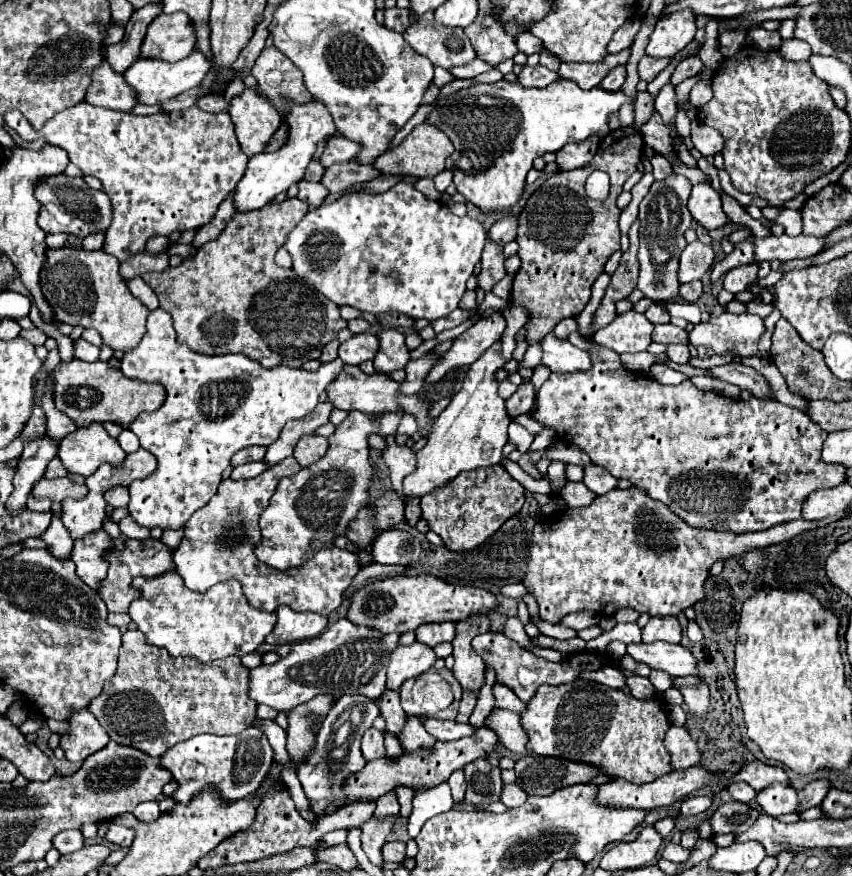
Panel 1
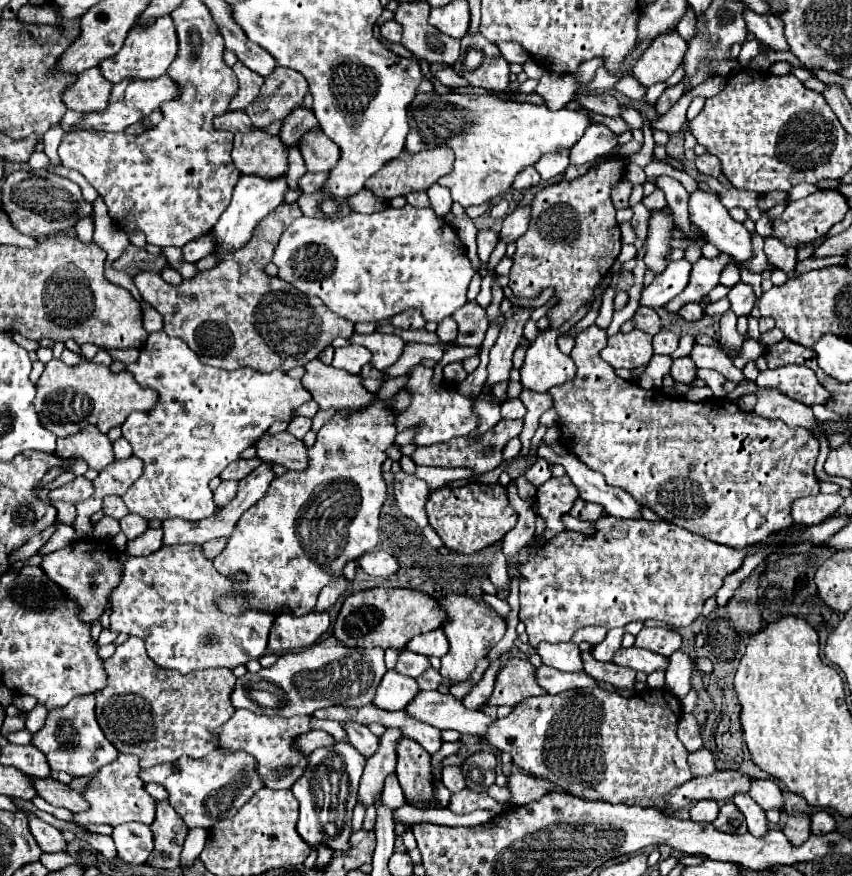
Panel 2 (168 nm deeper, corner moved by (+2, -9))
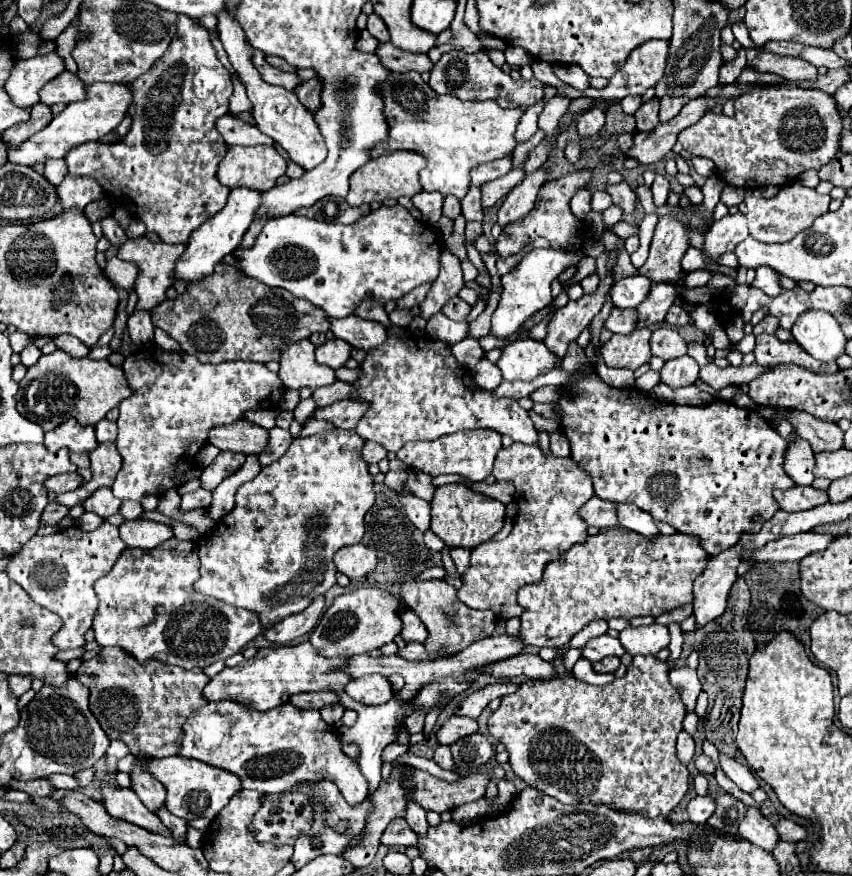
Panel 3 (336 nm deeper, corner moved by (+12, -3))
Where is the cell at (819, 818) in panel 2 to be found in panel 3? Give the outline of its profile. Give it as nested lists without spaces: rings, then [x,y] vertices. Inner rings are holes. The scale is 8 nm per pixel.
[[[780,819],[780,823],[776,825],[776,831],[784,841],[802,841],[808,837],[808,829],[792,819]]]

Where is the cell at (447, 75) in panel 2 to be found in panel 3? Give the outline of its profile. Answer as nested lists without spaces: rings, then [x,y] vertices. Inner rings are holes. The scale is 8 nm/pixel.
[[[390,41],[388,43],[380,43],[376,49],[380,61],[390,69],[390,71],[398,71],[398,73],[406,73],[406,71],[416,71],[416,73],[424,73],[430,71],[434,65],[428,59],[428,55],[418,55],[418,53],[408,53],[402,49],[396,49]]]

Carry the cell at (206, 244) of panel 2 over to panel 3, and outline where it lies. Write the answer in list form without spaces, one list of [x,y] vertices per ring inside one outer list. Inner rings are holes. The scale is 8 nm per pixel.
[[[146,237],[140,239],[130,239],[124,245],[120,245],[118,257],[128,263],[136,263],[138,267],[138,277],[136,277],[136,293],[138,293],[138,303],[136,309],[146,309],[150,311],[154,305],[158,305],[164,299],[166,289],[174,281],[174,263],[178,261],[180,253],[184,253],[186,245],[166,245],[166,243],[150,243]]]

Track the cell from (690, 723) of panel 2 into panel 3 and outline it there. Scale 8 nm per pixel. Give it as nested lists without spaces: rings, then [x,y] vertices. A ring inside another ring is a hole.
[[[682,729],[678,735],[678,757],[682,763],[688,763],[694,755],[694,739]]]

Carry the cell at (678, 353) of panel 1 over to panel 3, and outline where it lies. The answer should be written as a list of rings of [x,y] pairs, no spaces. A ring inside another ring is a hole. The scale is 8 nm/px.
[[[682,355],[666,361],[660,371],[660,377],[662,377],[662,383],[666,383],[668,387],[678,389],[678,387],[692,385],[698,379],[698,371],[700,371],[698,363],[692,357]]]

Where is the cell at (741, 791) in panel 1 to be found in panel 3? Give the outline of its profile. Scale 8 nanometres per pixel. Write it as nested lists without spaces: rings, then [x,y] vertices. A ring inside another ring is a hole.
[[[746,805],[746,817],[740,823],[740,837],[752,841],[754,845],[772,851],[776,841],[778,841],[778,833],[774,829],[774,825],[752,805]]]

